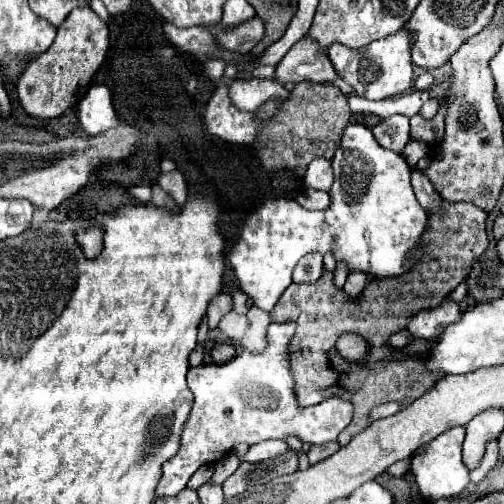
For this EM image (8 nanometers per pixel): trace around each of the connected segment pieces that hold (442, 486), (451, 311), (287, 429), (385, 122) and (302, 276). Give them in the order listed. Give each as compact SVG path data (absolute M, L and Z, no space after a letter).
M455 427L441 433L411 457L411 471L417 479L419 491L425 499L437 501L441 497L455 497L469 485L469 471L461 461L461 445L465 439L465 427Z
M447 301L437 309L427 309L419 311L411 321L407 331L415 339L433 339L435 335L441 335L441 331L449 325L455 323L461 317L461 309L455 301Z
M295 323L269 325L269 349L263 353L239 353L231 361L217 365L203 363L203 347L197 345L191 355L187 383L195 395L193 409L183 425L179 451L163 463L163 475L157 485L159 497L173 497L187 487L191 475L207 463L225 457L237 443L255 445L263 439L285 439L299 435L305 443L335 441L351 423L353 405L345 399L325 399L319 405L299 407L293 393L293 373L289 367L289 343L295 335Z
M391 115L373 125L371 133L381 147L401 153L409 143L409 119L405 115Z
M319 253L305 255L293 273L293 283L317 283L323 273L323 257Z

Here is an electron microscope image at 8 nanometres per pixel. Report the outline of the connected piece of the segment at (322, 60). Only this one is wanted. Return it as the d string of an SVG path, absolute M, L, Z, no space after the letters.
M303 37L279 61L273 79L279 81L281 85L289 81L291 83L301 83L301 81L325 83L325 81L337 79L337 73L331 61L327 59L327 55L321 53L317 43L309 37Z

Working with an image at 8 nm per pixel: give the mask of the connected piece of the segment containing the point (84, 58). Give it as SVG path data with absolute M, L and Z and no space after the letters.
M89 7L73 9L59 25L53 45L33 59L17 81L17 93L23 109L31 117L55 119L73 107L89 89L91 77L101 67L109 47L109 29L101 17Z

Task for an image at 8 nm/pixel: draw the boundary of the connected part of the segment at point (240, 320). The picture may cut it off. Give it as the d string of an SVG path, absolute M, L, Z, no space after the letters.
M229 311L229 313L225 313L223 317L221 317L221 321L219 321L219 329L229 337L229 339L233 339L233 341L241 341L243 339L243 335L245 335L245 331L247 331L247 317L245 315L239 315L239 313L235 313L235 311Z

